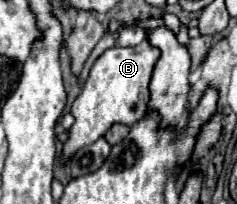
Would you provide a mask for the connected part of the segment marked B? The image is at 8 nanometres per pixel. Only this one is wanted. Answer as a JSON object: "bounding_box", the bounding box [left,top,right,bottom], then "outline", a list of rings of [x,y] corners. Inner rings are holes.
{"bounding_box":[62,40,160,164],"outline":[[[144,40],[134,48],[114,46],[96,60],[80,96],[74,100],[70,108],[70,114],[74,116],[74,124],[70,126],[68,140],[64,142],[62,148],[62,164],[66,164],[80,148],[104,136],[112,124],[132,126],[134,122],[144,118],[150,100],[148,84],[158,56],[160,52],[156,52],[156,48],[152,48],[148,40]]]}

